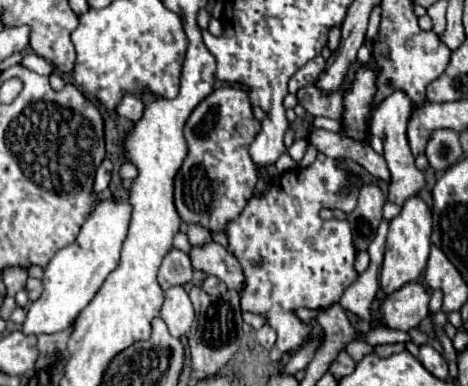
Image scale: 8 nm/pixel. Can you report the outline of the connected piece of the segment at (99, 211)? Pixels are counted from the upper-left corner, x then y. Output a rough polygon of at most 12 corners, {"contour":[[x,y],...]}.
{"contour":[[100,201],[60,249],[24,335],[68,329],[118,267],[130,205]]}

